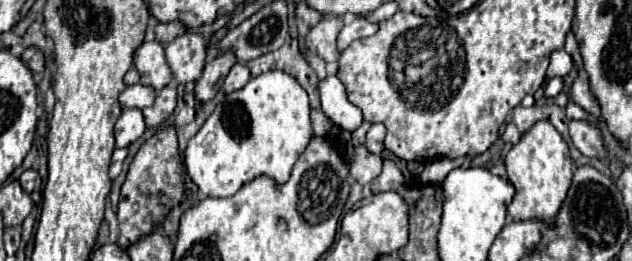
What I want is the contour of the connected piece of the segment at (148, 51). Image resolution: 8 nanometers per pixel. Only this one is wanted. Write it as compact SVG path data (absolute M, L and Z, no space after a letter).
M157 40L143 42L135 50L133 66L141 74L141 84L153 86L157 92L173 80L173 74L169 70L167 58L165 58L165 50Z

